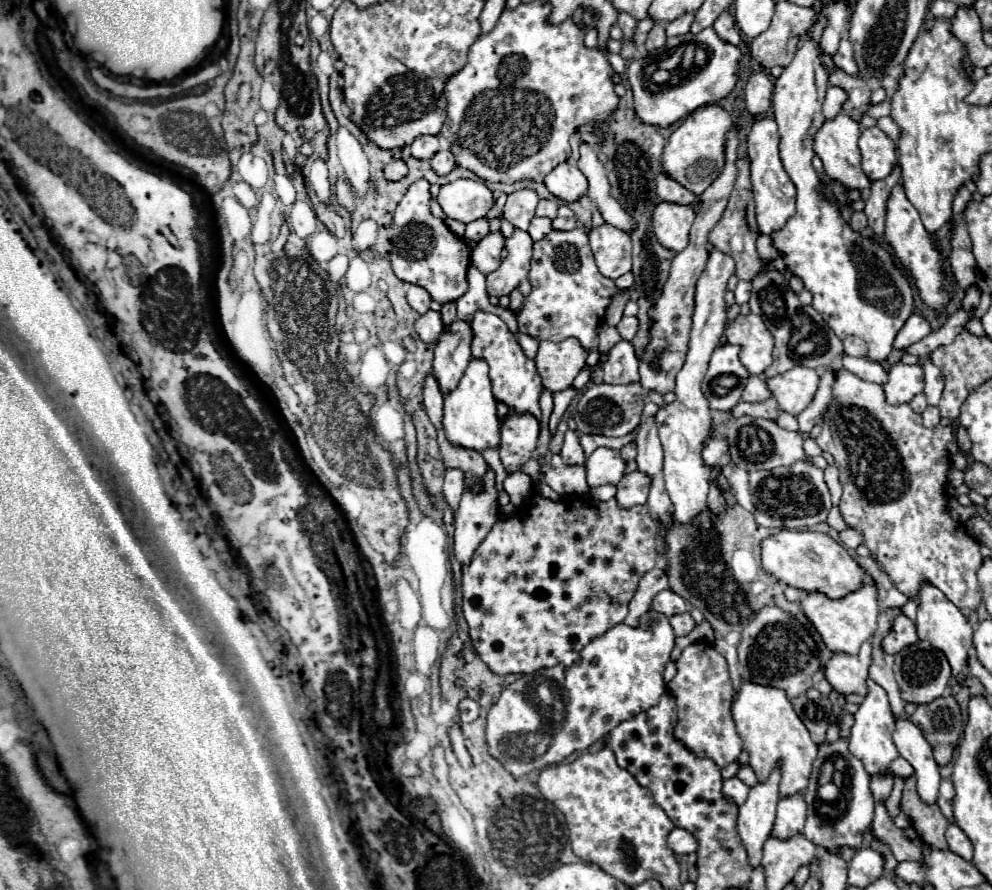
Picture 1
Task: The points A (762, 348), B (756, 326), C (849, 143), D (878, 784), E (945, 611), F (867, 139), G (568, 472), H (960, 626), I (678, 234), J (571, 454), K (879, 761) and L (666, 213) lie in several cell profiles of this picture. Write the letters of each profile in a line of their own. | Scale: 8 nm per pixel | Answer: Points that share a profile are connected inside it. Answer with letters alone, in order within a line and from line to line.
A B
C
D
E H
F
G
I L
J
K

